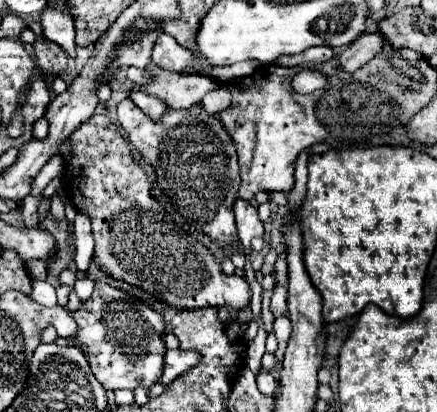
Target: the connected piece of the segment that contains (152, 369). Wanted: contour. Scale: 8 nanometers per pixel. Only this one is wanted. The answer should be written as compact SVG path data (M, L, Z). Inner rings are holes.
M97 283L93 297L81 303L81 309L73 313L73 317L79 325L79 335L77 335L79 347L85 347L89 351L87 361L93 369L93 375L105 389L131 389L133 391L139 385L149 389L151 385L159 381L161 369L163 369L163 355L165 355L165 343L161 341L165 323L157 311L143 305L139 299L135 299L133 295L125 291L117 291L109 287L107 283Z

